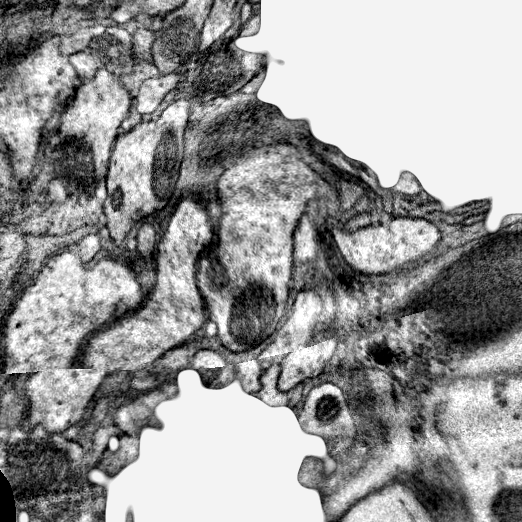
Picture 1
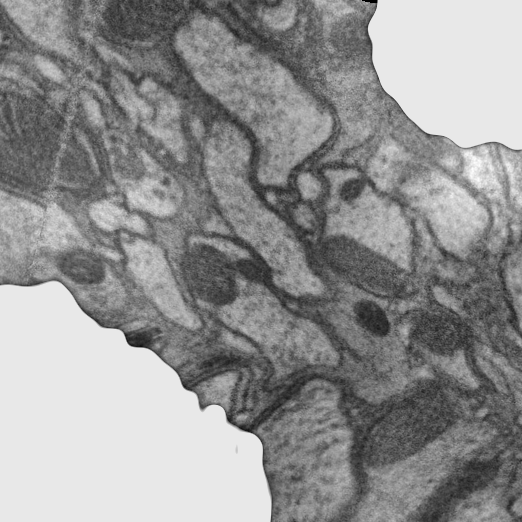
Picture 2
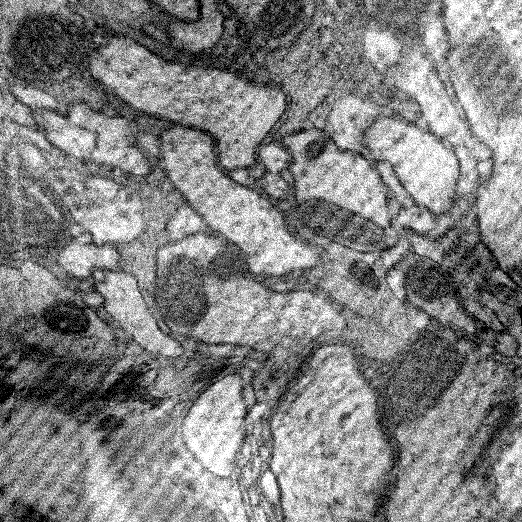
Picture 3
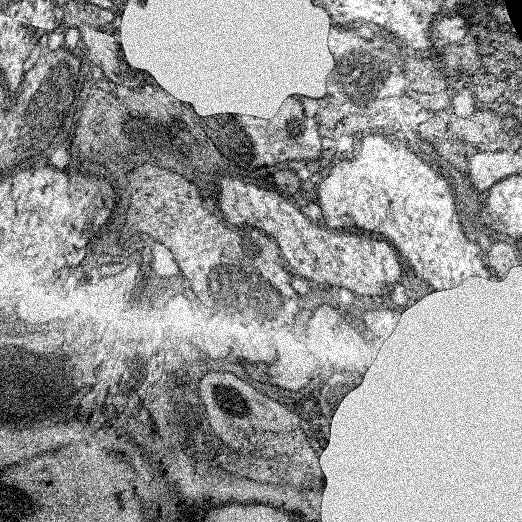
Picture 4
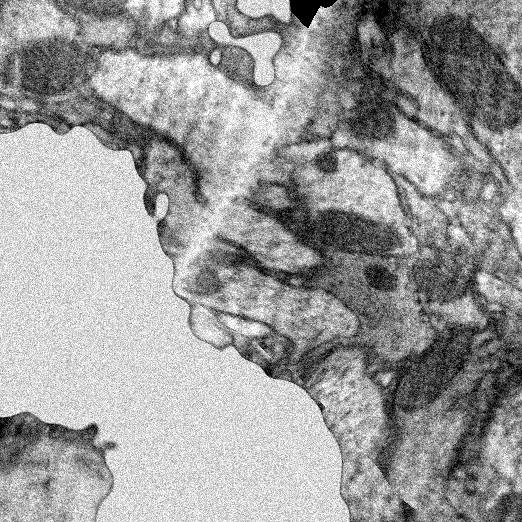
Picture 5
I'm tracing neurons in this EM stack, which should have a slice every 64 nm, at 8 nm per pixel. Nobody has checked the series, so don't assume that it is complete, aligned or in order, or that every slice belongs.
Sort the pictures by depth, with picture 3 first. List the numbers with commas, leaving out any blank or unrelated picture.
3, 2, 5, 4, 1

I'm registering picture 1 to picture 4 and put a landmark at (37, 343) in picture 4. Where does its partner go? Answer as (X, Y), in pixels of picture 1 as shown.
(430, 275)

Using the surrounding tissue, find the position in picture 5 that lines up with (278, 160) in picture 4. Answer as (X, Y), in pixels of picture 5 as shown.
(300, 195)

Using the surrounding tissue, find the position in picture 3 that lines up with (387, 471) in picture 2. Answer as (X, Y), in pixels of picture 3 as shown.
(414, 430)

